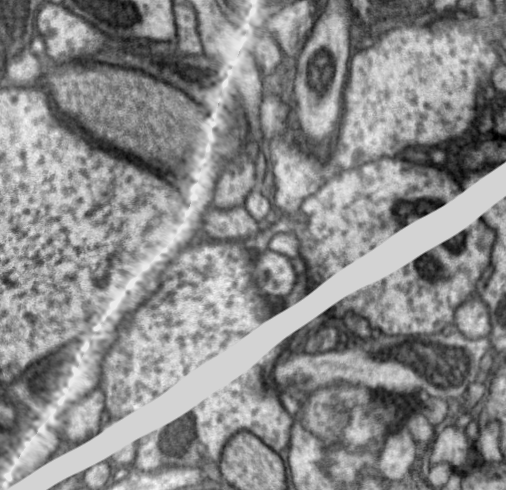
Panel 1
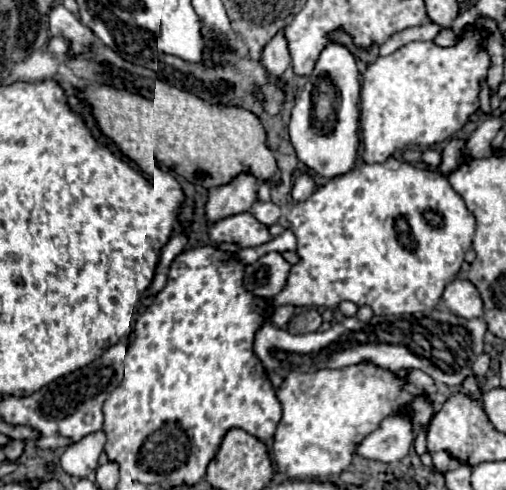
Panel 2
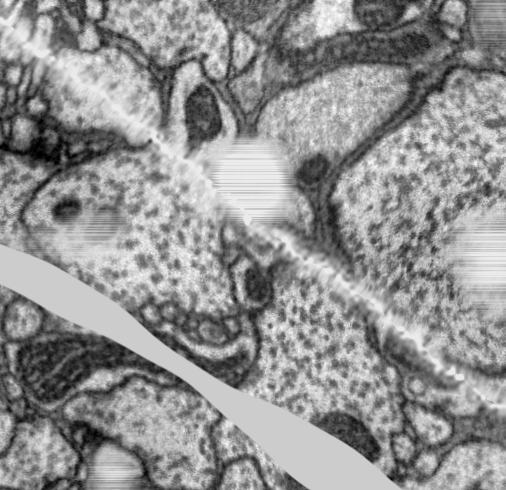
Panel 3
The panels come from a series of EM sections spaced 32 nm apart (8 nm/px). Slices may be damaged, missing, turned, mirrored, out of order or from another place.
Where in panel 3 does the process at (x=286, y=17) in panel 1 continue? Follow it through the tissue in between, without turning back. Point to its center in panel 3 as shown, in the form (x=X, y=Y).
(x=180, y=27)

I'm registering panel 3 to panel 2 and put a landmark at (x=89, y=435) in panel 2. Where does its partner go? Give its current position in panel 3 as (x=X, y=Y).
(x=417, y=403)

